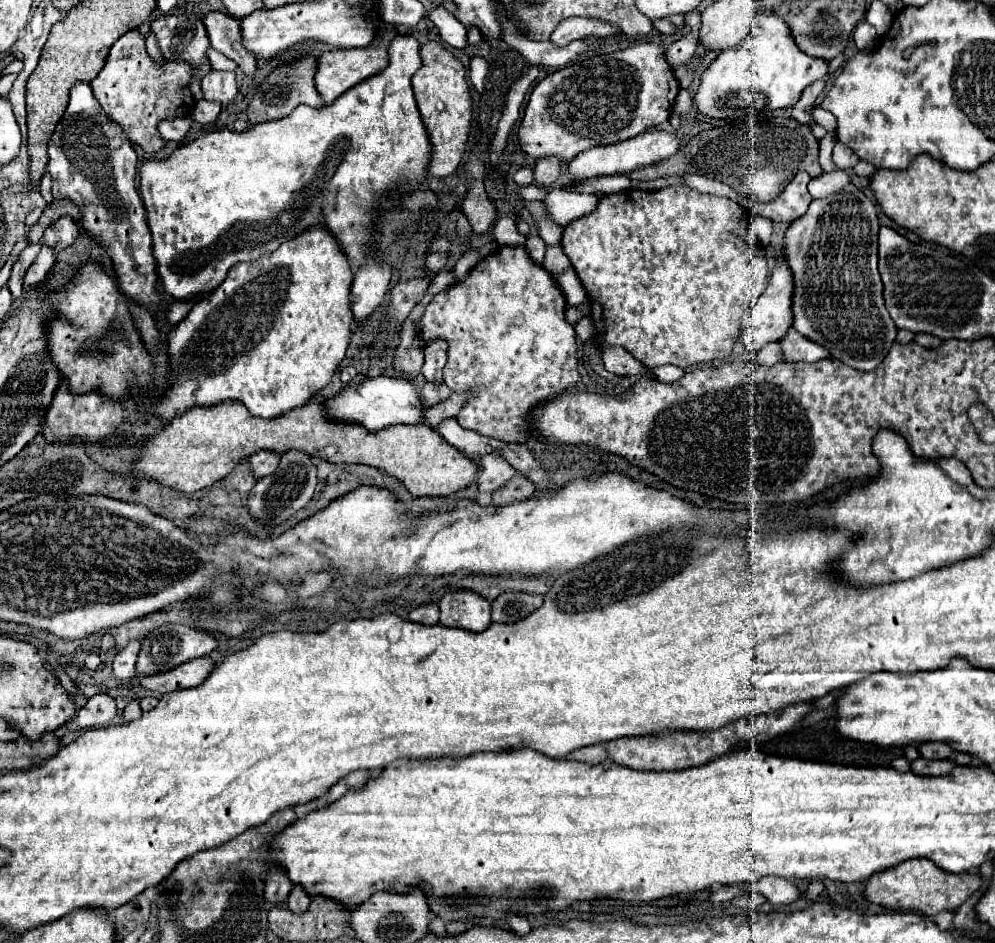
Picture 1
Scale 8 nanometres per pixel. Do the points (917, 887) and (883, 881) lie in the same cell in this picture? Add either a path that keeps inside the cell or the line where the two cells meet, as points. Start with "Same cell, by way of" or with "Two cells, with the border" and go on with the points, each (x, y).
Same cell, by way of (900, 887)

